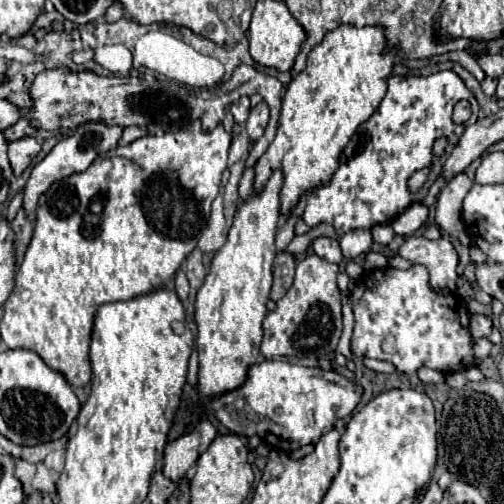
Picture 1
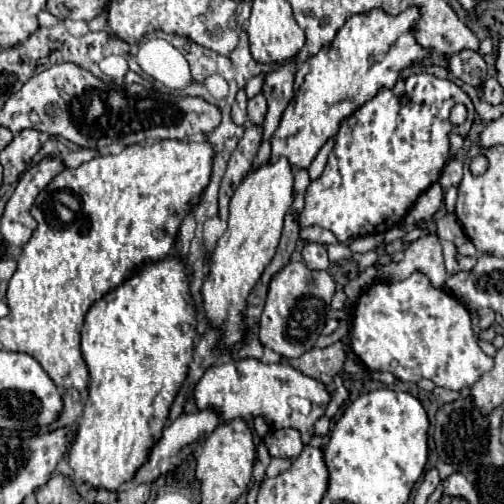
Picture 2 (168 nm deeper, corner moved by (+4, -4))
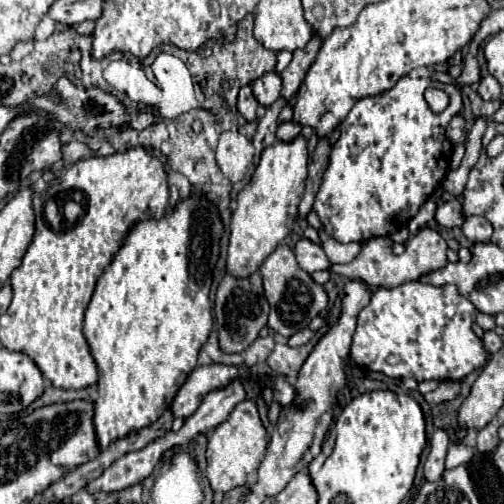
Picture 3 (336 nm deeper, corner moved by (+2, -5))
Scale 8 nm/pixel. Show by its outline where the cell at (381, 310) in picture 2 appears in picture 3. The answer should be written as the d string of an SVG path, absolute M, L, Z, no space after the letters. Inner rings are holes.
M411 281L395 289L375 289L367 307L357 317L357 331L351 345L351 363L369 371L385 373L387 377L413 377L415 381L463 381L469 373L483 369L487 351L481 339L473 333L475 307L453 285L435 287L423 281Z

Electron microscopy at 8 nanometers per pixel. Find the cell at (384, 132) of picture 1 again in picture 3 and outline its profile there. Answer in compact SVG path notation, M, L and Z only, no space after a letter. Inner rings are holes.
M401 77L397 85L375 97L359 99L345 121L341 121L341 137L333 145L329 155L329 167L325 169L325 179L315 195L313 211L319 215L327 235L339 243L367 241L381 235L393 235L397 229L405 227L419 207L433 195L449 169L449 139L445 137L445 127L455 115L463 111L463 97L455 85L433 81L431 77ZM427 87L443 89L451 103L443 113L433 113L423 97Z

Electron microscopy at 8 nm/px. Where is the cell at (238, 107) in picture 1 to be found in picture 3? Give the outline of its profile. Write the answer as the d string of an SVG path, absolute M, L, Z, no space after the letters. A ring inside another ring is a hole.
M241 87L239 91L239 101L237 101L237 109L239 109L239 115L245 119L245 121L255 121L257 117L257 101L251 93L251 87Z

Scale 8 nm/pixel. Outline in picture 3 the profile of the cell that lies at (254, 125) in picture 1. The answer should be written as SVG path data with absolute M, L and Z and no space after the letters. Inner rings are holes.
M265 73L257 81L253 81L251 87L253 87L253 95L255 95L257 103L263 107L269 107L271 103L275 103L279 99L281 77L275 73Z

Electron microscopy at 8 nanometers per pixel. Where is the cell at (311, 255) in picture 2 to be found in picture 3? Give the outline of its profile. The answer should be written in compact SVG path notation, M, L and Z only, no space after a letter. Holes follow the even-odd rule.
M301 239L295 245L295 257L297 257L297 263L301 265L301 269L307 273L327 271L331 267L325 251L319 245L311 243L309 239Z

